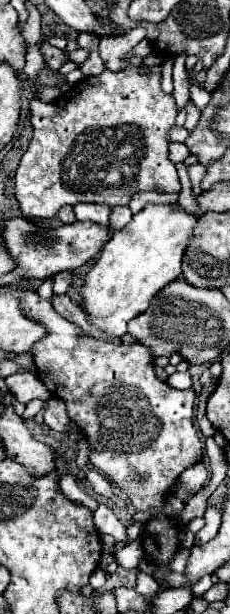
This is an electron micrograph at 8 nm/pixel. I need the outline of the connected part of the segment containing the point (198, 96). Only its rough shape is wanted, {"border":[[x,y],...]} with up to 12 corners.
{"border":[[189,76],[189,96],[199,110],[207,106],[211,94]]}

